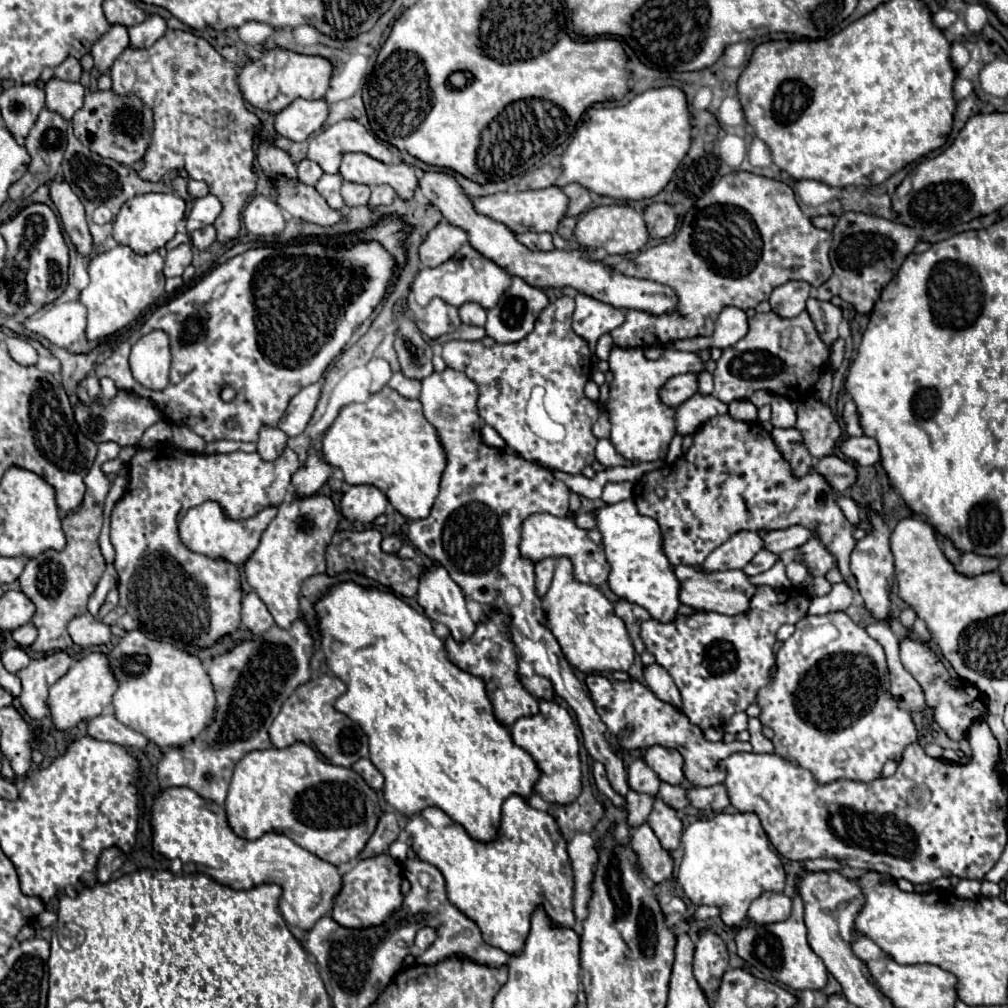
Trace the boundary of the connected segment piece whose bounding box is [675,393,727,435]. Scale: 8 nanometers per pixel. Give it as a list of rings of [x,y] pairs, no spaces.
[[[693,395],[687,403],[679,405],[675,411],[675,419],[677,419],[677,433],[687,435],[697,431],[705,421],[709,421],[715,415],[725,415],[727,413],[727,405],[721,403],[719,399],[715,399],[713,395]]]

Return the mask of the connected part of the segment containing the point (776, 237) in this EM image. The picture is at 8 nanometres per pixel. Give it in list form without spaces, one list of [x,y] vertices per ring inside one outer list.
[[[735,171],[735,173],[729,173],[725,177],[719,179],[717,185],[713,185],[709,189],[709,193],[705,193],[701,199],[697,199],[697,203],[687,211],[687,215],[683,217],[683,223],[681,223],[681,229],[677,231],[675,239],[669,241],[669,243],[661,243],[661,245],[655,245],[655,247],[649,247],[645,251],[639,251],[631,265],[625,269],[625,275],[649,279],[655,282],[667,285],[671,289],[675,289],[677,297],[679,297],[679,311],[675,315],[671,315],[671,321],[659,321],[659,317],[653,317],[653,315],[647,315],[647,313],[639,313],[634,309],[628,309],[625,313],[625,323],[617,329],[611,331],[611,337],[613,337],[613,343],[617,347],[641,347],[641,349],[647,349],[651,345],[665,345],[673,339],[685,339],[685,337],[695,337],[695,335],[711,335],[713,329],[715,329],[715,321],[721,313],[723,307],[731,305],[731,307],[739,307],[739,309],[749,309],[749,307],[757,307],[761,301],[767,301],[771,291],[787,281],[793,281],[793,279],[799,279],[799,281],[807,281],[809,285],[813,287],[821,287],[833,273],[831,269],[831,263],[829,263],[829,245],[831,245],[831,233],[825,231],[825,229],[817,229],[811,219],[807,215],[803,215],[799,203],[797,203],[797,197],[793,193],[793,189],[781,181],[775,181],[775,179],[769,179],[769,177],[759,177],[759,175],[753,175],[753,173],[747,173],[747,171]]]

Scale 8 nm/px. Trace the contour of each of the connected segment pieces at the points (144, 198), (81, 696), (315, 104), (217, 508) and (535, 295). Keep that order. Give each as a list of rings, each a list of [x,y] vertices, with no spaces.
[[[145,193],[131,201],[127,201],[119,215],[113,221],[113,235],[117,243],[129,245],[135,253],[147,255],[151,251],[161,249],[167,241],[171,241],[179,229],[179,223],[185,217],[185,201],[177,193]]]
[[[93,651],[93,653],[85,655],[83,659],[75,661],[71,665],[71,669],[49,689],[49,709],[51,709],[53,725],[57,729],[69,731],[81,719],[93,719],[93,717],[101,715],[103,709],[107,709],[111,705],[115,687],[119,687],[119,683],[111,671],[107,653]]]
[[[295,99],[289,107],[275,115],[275,129],[291,141],[305,141],[313,131],[319,131],[327,121],[329,105],[325,99],[307,101]]]
[[[205,501],[185,513],[185,517],[179,523],[179,535],[181,535],[181,541],[195,553],[203,553],[213,559],[225,557],[235,565],[241,565],[255,551],[255,547],[259,545],[261,533],[265,531],[265,527],[271,523],[271,519],[275,515],[277,515],[277,507],[271,505],[249,519],[231,519],[225,515],[225,511],[219,503]]]
[[[513,277],[511,287],[505,291],[501,301],[487,311],[485,331],[497,343],[521,341],[533,331],[533,325],[547,303],[549,299],[541,289]]]

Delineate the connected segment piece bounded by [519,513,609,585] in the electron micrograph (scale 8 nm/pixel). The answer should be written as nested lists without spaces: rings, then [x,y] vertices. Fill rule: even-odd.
[[[535,513],[529,515],[523,523],[523,531],[521,531],[521,555],[529,557],[531,561],[541,561],[545,557],[569,557],[573,561],[575,567],[575,577],[583,583],[591,583],[591,585],[601,585],[607,581],[609,575],[609,563],[603,555],[603,543],[601,543],[599,529],[581,529],[577,527],[573,517],[555,517],[549,513]],[[591,563],[599,563],[601,565],[601,573],[599,577],[593,577],[591,573]]]

